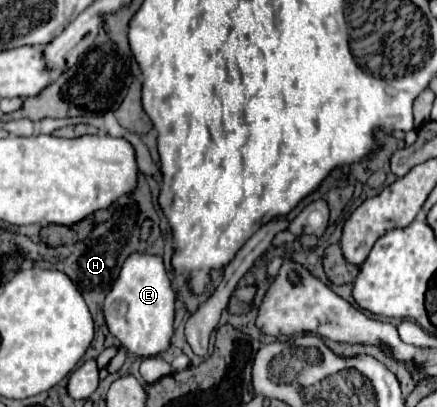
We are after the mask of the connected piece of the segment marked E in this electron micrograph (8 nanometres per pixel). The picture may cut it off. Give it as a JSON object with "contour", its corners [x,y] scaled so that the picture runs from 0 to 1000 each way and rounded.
{"contour":[[[302,622],[238,740],[243,799],[302,872],[357,877],[389,853],[398,828],[398,740],[403,720],[375,661],[375,636],[366,627]]]}

